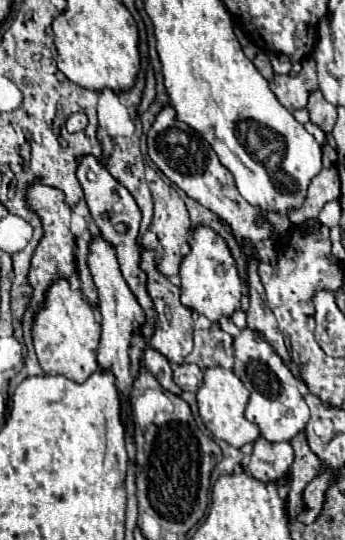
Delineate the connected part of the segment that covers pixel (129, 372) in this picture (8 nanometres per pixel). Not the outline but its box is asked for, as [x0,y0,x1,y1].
[88,234,146,398]

